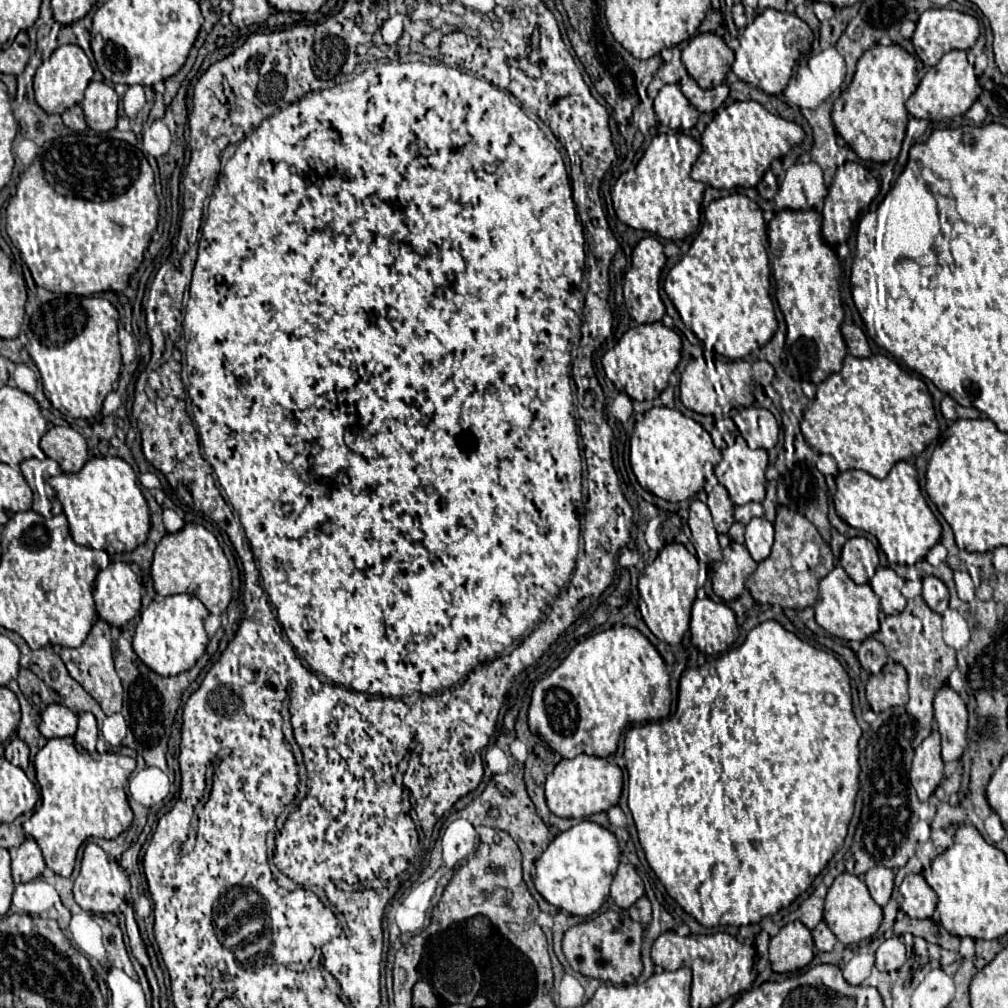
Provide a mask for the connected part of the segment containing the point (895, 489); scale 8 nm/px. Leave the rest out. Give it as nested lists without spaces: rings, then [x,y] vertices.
[[[908,461],[896,463],[886,479],[876,479],[866,471],[840,473],[836,477],[834,507],[840,519],[850,527],[872,533],[888,561],[900,567],[908,567],[924,559],[926,553],[940,541],[942,527],[920,491],[916,467]]]

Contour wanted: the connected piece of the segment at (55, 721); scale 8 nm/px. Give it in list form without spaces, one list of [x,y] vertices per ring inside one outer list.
[[[50,705],[40,719],[40,733],[46,739],[54,737],[68,737],[74,735],[78,727],[78,717],[64,705]]]

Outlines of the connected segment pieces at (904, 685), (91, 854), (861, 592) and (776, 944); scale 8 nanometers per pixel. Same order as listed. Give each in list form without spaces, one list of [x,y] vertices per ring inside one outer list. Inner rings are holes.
[[[888,661],[878,675],[866,683],[866,699],[874,713],[908,703],[908,677],[900,663]]]
[[[88,843],[84,847],[84,857],[82,857],[82,867],[80,873],[74,881],[74,901],[84,909],[92,913],[112,913],[118,909],[120,903],[126,901],[126,895],[130,893],[130,881],[120,869],[120,865],[110,859],[98,845]]]
[[[840,565],[834,567],[820,581],[820,595],[814,611],[816,611],[816,621],[822,629],[846,641],[864,641],[880,629],[880,621],[878,621],[880,599],[876,597],[876,593],[868,583],[864,585],[854,583]]]
[[[792,921],[770,939],[770,963],[776,973],[790,973],[806,967],[814,959],[814,939],[810,929]]]

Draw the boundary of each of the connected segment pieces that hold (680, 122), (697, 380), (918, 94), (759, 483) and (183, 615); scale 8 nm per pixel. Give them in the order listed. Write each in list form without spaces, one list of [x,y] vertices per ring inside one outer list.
[[[664,85],[654,99],[654,111],[662,125],[678,131],[690,131],[698,121],[698,111],[680,93],[678,85]]]
[[[698,359],[690,361],[682,373],[680,401],[684,403],[684,407],[702,415],[710,415],[716,409],[716,391]]]
[[[950,51],[922,77],[918,89],[908,99],[906,109],[916,119],[928,119],[928,121],[952,119],[956,115],[964,115],[980,93],[982,89],[978,85],[974,67],[966,59],[966,51]]]
[[[736,437],[732,447],[722,449],[722,461],[714,467],[714,473],[718,481],[728,489],[734,505],[746,505],[750,501],[764,501],[766,467],[766,449],[750,449],[744,437]]]
[[[180,593],[170,597],[154,597],[154,601],[142,611],[140,623],[134,631],[134,651],[136,655],[158,675],[172,677],[188,671],[206,651],[208,633],[204,629],[204,619],[208,609],[194,595]]]

